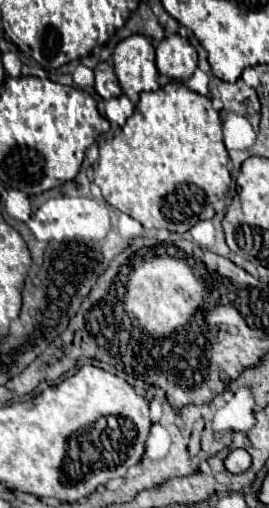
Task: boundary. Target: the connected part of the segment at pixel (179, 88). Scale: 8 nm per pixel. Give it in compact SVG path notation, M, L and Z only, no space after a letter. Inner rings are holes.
M167 83L157 91L143 93L135 113L127 119L123 131L111 143L99 147L99 159L93 165L93 181L99 185L103 199L137 219L145 229L169 229L173 233L189 231L201 219L213 219L215 203L229 189L231 175L227 169L229 155L223 143L221 117L213 109L211 99L191 91L185 83Z

